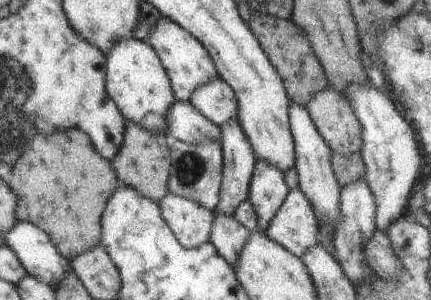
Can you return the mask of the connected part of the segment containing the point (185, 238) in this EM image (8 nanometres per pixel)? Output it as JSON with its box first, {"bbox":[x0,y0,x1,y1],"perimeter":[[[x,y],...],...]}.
{"bbox":[158,192,214,249],"perimeter":[[[169,192],[158,206],[163,219],[183,247],[195,249],[210,241],[214,212],[191,199]]]}

